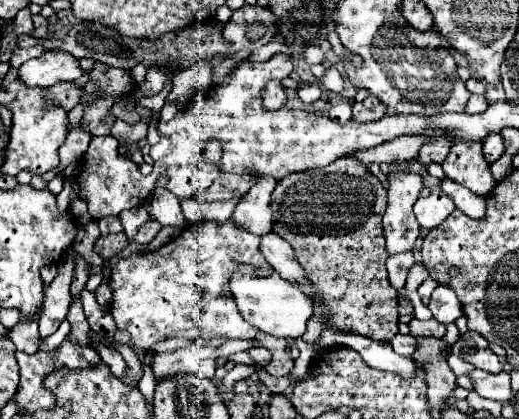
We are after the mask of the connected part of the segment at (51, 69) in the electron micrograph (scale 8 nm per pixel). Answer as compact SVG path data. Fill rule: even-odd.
M46 50L40 58L24 62L18 70L18 78L26 86L54 86L64 80L78 80L84 74L80 58L66 50Z

